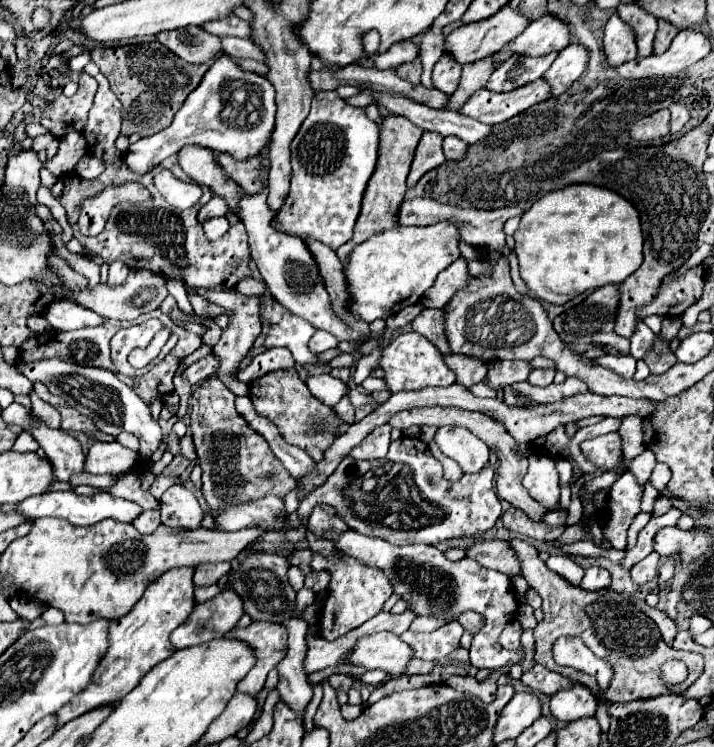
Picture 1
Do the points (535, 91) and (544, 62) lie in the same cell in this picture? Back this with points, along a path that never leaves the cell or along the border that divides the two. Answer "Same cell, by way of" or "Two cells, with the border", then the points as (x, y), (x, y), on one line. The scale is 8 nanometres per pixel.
Two cells, with the border (486, 88), (492, 90), (492, 92), (509, 92), (514, 88), (519, 88), (542, 77)

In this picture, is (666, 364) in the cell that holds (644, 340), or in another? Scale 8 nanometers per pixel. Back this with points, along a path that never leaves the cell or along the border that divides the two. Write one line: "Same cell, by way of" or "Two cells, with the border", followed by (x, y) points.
Two cells, with the border (643, 361), (645, 355), (647, 355), (649, 351), (652, 351), (652, 348), (654, 347), (658, 335)

